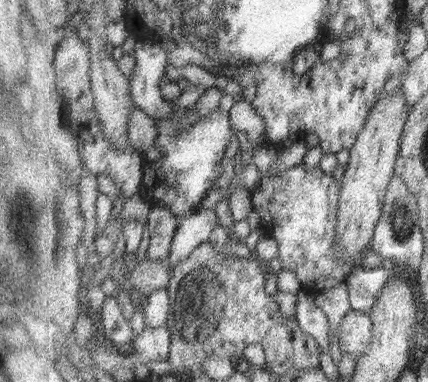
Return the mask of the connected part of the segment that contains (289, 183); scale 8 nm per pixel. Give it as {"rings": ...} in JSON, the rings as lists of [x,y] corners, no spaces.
{"rings":[[[304,161],[276,175],[265,174],[259,182],[250,187],[251,204],[261,215],[260,228],[277,239],[280,248],[278,258],[281,266],[296,272],[303,292],[315,294],[315,292],[345,283],[349,274],[363,262],[358,258],[358,264],[350,264],[350,262],[340,260],[336,253],[336,230],[339,229],[338,210],[341,189],[341,180],[335,180],[331,174],[325,174],[319,168],[309,168]]]}

